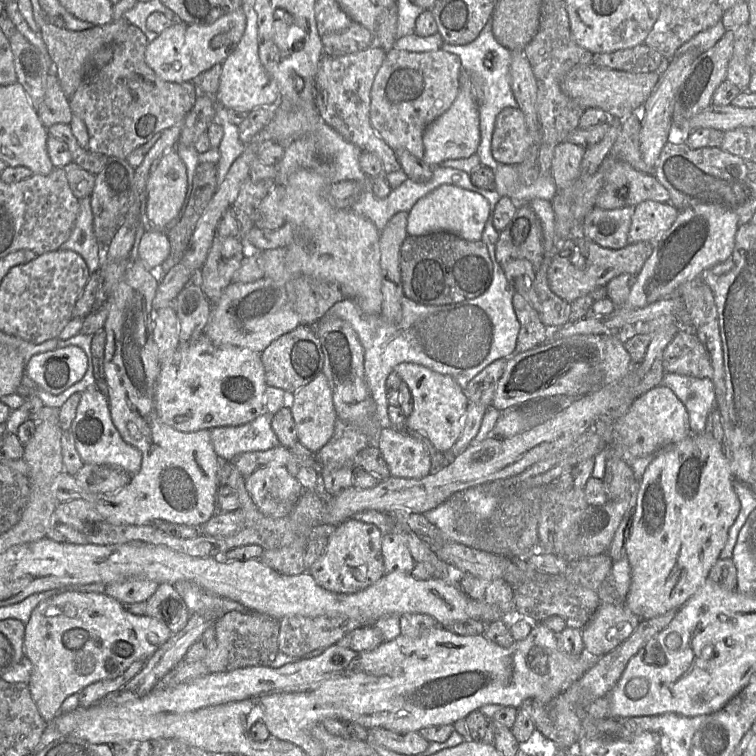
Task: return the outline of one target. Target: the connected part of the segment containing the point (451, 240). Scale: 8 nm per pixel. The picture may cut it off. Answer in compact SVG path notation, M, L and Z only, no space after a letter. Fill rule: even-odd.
M449 232L407 235L400 249L404 296L424 305L448 305L476 298L490 286L493 265L482 240L469 241Z

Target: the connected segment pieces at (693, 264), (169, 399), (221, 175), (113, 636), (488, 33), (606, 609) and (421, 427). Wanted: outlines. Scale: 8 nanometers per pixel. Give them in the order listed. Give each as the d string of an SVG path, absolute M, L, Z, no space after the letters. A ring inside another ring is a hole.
M700 204L679 211L672 226L654 242L649 258L636 275L622 306L645 308L675 291L683 283L703 277L712 267L731 257L739 219L734 212L714 204Z
M205 334L180 343L172 357L161 365L155 388L155 404L163 423L180 432L195 432L246 424L265 410L266 382L261 353L231 345L216 345Z
M217 103L216 118L224 129L223 139L218 149L220 158L217 162L218 186L224 181L233 162L243 153L246 144L239 138L239 128L227 119L228 109Z
M65 591L42 601L25 626L24 653L33 664L29 687L47 723L60 714L60 707L68 696L94 682L118 677L135 661L147 661L173 634L163 622L147 615L134 615L105 593L80 591Z
M491 20L487 22L479 36L466 45L451 45L443 43L441 49L455 54L461 61L463 71L479 75L483 79L482 100L479 101L480 143L476 154L480 163L493 171L500 165L492 156L491 141L494 125L498 114L505 108L517 107L510 84L510 64L512 51L500 45L494 38Z
M600 603L581 630L585 652L599 657L608 654L628 639L640 622L623 604Z
M403 362L393 369L404 381L413 397L413 411L405 424L427 437L441 453L449 451L462 433L468 399L463 389L448 375L410 362Z

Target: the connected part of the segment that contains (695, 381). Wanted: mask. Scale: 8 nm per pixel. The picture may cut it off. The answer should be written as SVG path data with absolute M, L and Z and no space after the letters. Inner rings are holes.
M665 373L661 383L672 390L685 406L689 416L690 432L704 433L708 415L716 409L716 395L712 380Z

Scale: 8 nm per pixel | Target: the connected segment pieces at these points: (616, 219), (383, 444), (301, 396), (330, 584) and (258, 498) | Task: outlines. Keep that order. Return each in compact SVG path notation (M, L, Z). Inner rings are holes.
M594 207L584 218L580 234L603 248L621 249L628 244L632 208L613 210Z
M382 428L378 449L392 477L420 479L431 472L431 459L424 443L402 430Z
M321 371L311 382L289 395L298 441L318 452L332 437L337 417L332 392Z
M349 518L335 526L323 554L306 570L316 583L335 593L355 593L374 584L386 573L381 549L382 532L374 524Z
M286 466L259 468L245 477L245 488L260 512L270 518L289 515L304 491Z

